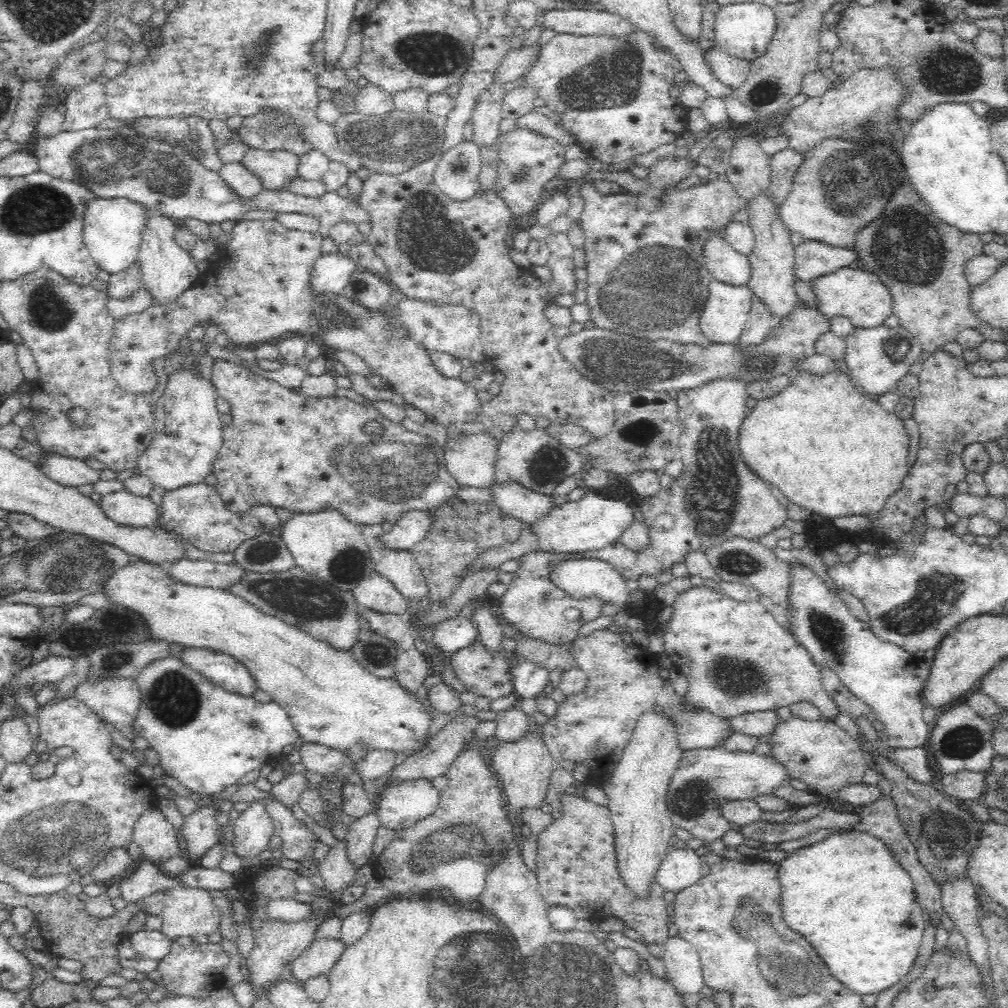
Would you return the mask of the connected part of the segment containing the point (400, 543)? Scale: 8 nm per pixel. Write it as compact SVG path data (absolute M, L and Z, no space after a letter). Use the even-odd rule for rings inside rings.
M412 510L402 516L387 534L382 533L376 540L388 551L409 551L416 542L422 540L429 522L430 512Z

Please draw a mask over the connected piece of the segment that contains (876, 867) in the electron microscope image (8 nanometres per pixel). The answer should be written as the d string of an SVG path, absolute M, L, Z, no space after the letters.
M853 828L798 848L776 864L783 922L806 938L834 983L858 995L878 995L897 984L914 963L922 941L925 911L917 900L911 876L906 875L900 864L892 868L890 860L894 859L882 841Z

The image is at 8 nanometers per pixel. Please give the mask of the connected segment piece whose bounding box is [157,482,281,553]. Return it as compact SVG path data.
M204 482L165 490L160 512L157 523L162 528L183 534L200 550L217 553L234 552L246 540L270 532L281 522L273 505L254 504L246 511L232 511L215 486Z

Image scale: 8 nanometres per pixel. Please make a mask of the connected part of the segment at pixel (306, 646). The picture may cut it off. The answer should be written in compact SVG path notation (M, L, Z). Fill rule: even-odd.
M141 559L120 568L98 591L108 603L128 609L140 616L152 638L176 642L188 648L211 648L232 656L252 675L257 688L270 695L272 701L285 708L294 728L305 742L327 744L346 750L356 740L365 740L371 748L391 748L400 753L414 752L423 746L432 721L423 704L410 697L396 679L378 679L360 666L351 653L335 651L324 641L316 640L298 627L264 614L245 598L230 591L194 586L174 578L167 566Z

